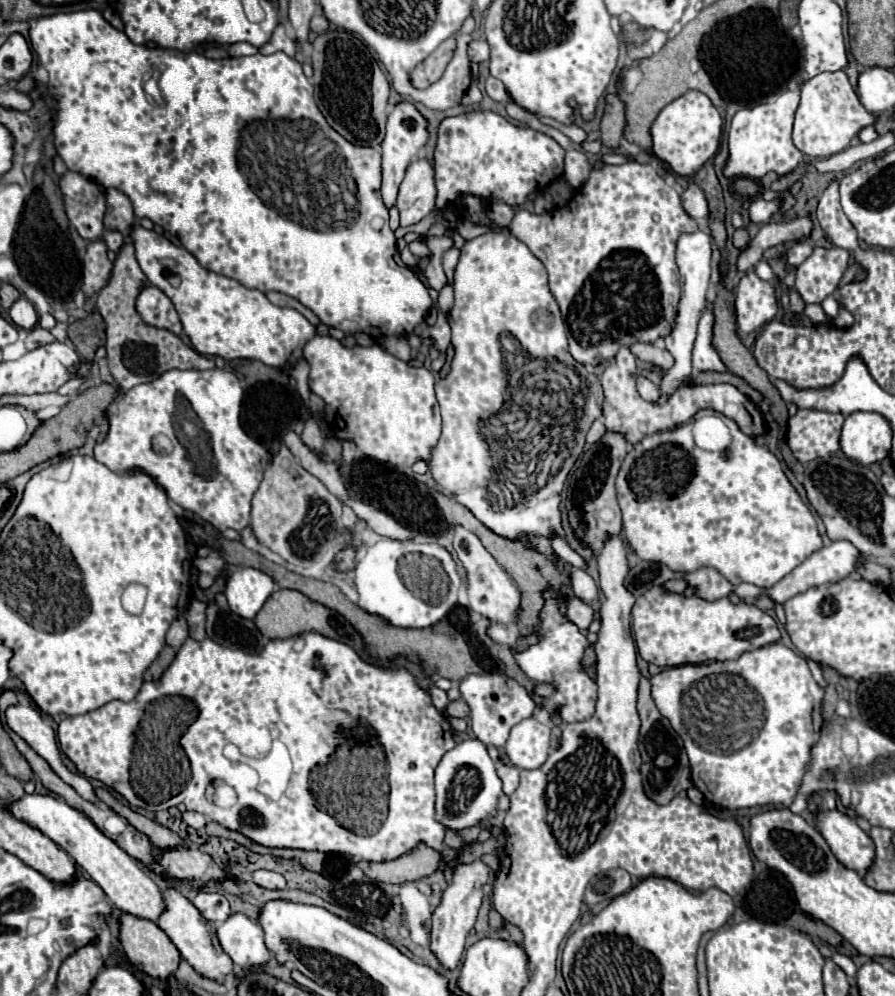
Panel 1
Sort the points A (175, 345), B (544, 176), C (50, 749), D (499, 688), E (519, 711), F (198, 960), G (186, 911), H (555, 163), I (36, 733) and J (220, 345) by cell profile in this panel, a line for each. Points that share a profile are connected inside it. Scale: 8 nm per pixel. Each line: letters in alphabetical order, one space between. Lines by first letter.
A
B H
C I
D E
F G
J

